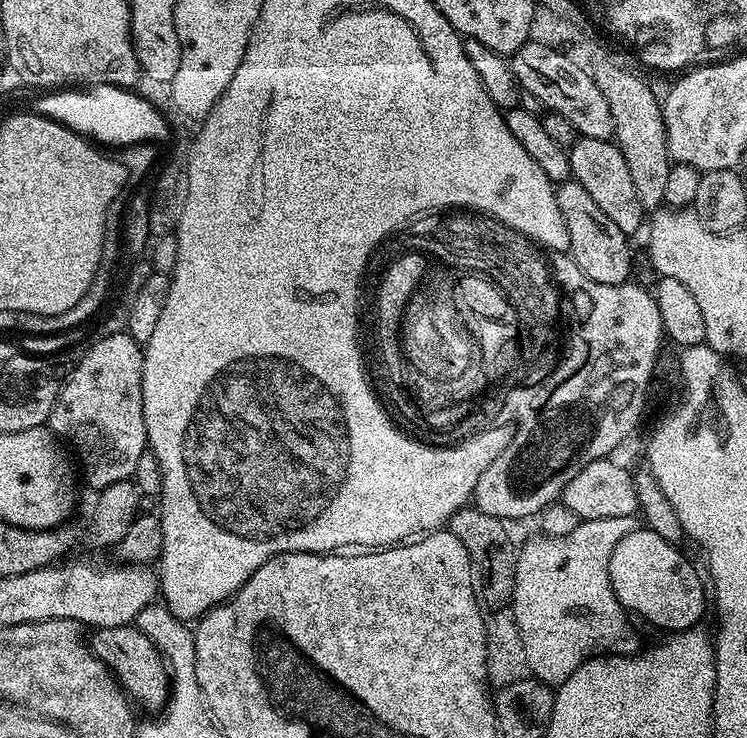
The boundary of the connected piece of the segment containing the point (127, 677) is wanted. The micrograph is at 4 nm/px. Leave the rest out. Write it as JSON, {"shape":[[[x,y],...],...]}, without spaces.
{"shape":[[[132,624],[110,626],[109,628],[97,627],[90,636],[90,647],[92,653],[108,667],[109,672],[116,677],[121,689],[137,705],[148,711],[148,714],[156,714],[168,705],[168,694],[170,691],[170,677],[168,665],[164,658],[142,630]]]}

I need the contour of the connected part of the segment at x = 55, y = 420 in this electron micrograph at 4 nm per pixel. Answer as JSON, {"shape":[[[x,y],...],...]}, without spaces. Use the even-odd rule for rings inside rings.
{"shape":[[[127,331],[112,332],[104,336],[80,361],[76,369],[68,376],[68,381],[59,385],[56,405],[47,422],[53,434],[61,441],[72,443],[71,451],[80,455],[80,464],[84,467],[84,476],[93,490],[101,490],[123,480],[132,480],[138,466],[138,458],[148,448],[146,418],[142,414],[142,366],[144,353]]]}

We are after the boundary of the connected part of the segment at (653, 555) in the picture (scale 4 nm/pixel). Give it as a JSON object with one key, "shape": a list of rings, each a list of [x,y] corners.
{"shape":[[[637,530],[626,534],[618,546],[614,546],[614,554],[610,558],[608,573],[612,583],[612,595],[629,613],[637,612],[644,620],[665,628],[665,633],[685,632],[688,628],[697,627],[704,616],[706,599],[701,582],[695,574],[695,566],[691,559],[680,553],[675,544],[658,538],[658,534],[647,530]]]}

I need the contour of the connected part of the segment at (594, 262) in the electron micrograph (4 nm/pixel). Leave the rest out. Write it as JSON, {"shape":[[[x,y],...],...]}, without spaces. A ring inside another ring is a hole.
{"shape":[[[567,179],[563,184],[555,185],[558,210],[562,210],[562,222],[566,222],[566,230],[570,234],[568,252],[572,261],[590,278],[599,284],[629,283],[632,272],[632,248],[629,237],[624,235],[605,212],[594,203],[594,198],[581,184],[574,179]]]}

